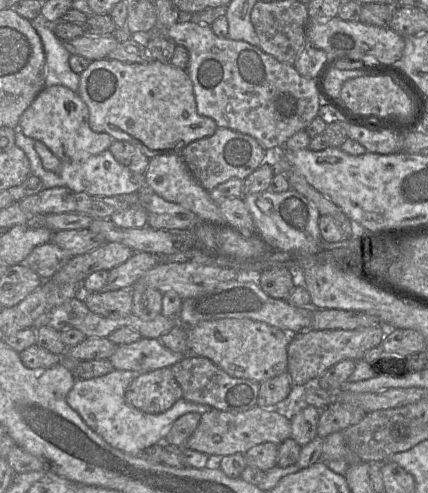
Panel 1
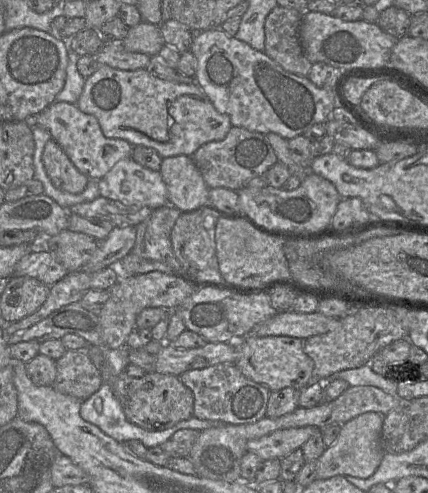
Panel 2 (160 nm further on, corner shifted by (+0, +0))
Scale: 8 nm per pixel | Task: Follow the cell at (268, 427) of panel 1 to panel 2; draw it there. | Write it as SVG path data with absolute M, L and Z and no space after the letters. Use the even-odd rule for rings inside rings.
M313 426L277 430L261 438L248 441L247 451L256 454L263 461L280 460L291 452L301 449L303 444L319 430Z

